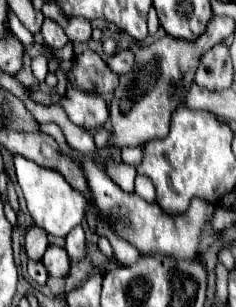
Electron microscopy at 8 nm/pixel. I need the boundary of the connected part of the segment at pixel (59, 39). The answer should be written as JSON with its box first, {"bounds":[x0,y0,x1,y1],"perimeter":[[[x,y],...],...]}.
{"bounds":[42,18,68,50],"perimeter":[[[44,18],[42,36],[44,36],[44,40],[46,40],[54,50],[58,50],[58,48],[62,48],[62,46],[68,44],[68,36],[64,34],[64,30],[62,30],[54,20],[50,20],[50,18]]]}

